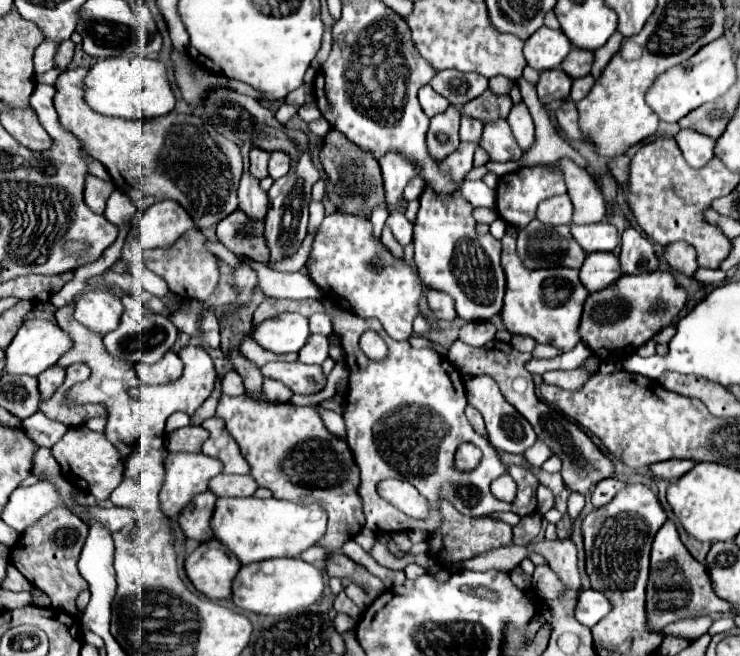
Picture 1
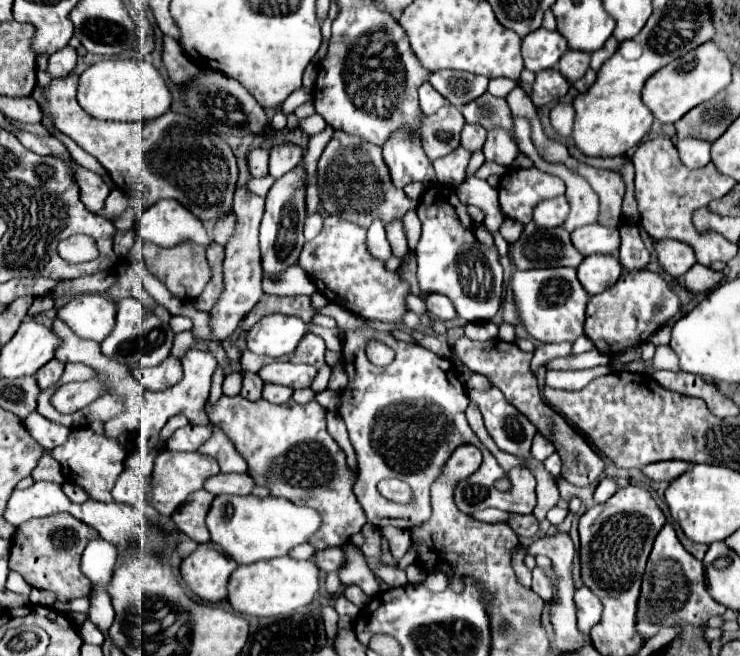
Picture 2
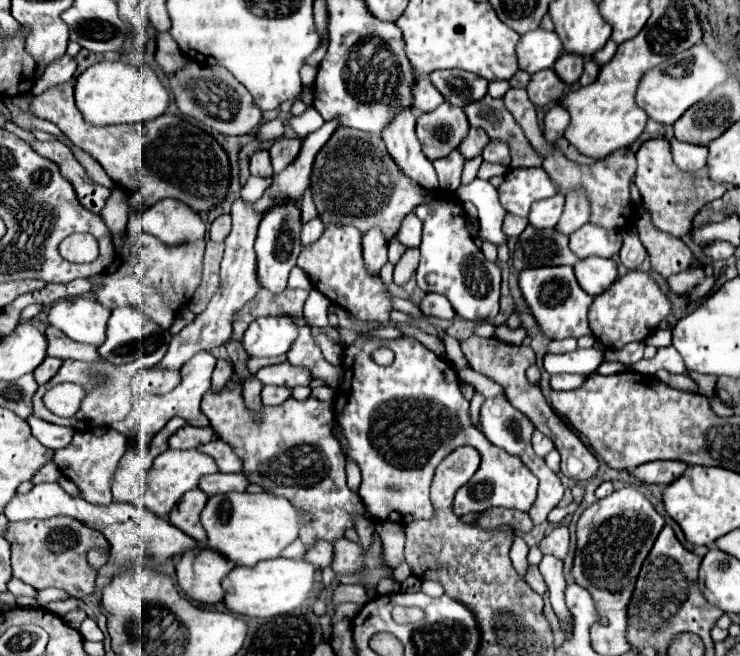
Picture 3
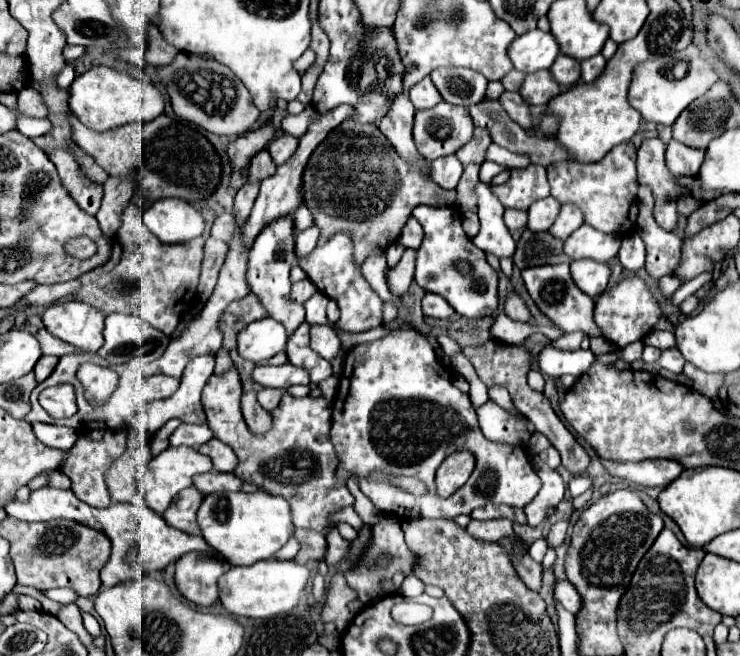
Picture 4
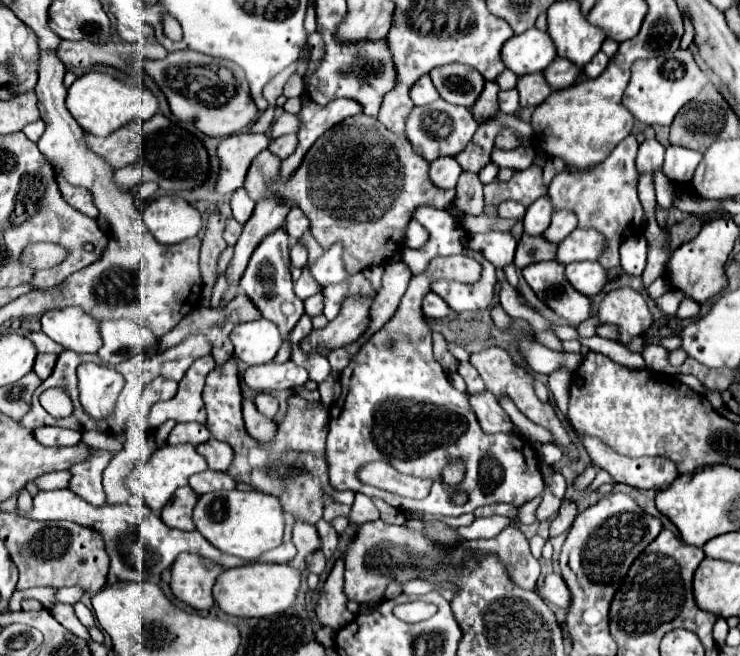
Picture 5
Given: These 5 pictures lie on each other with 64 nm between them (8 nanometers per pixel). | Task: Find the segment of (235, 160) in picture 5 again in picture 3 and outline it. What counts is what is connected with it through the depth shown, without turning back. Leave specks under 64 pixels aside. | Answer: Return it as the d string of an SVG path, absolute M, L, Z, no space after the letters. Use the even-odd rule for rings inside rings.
M276 118L276 120L266 122L266 124L262 124L262 126L258 128L258 132L256 132L256 142L276 140L278 136L282 136L282 132L284 132L284 126L282 126L282 122Z

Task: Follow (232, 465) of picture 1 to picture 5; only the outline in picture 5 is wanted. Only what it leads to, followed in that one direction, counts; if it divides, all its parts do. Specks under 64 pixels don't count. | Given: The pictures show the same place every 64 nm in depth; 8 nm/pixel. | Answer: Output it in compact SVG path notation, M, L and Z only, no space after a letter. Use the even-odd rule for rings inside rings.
M210 438L208 442L196 446L196 450L206 458L210 470L224 472L232 464L232 458L234 458L234 450L230 448L230 444L220 442L216 438Z

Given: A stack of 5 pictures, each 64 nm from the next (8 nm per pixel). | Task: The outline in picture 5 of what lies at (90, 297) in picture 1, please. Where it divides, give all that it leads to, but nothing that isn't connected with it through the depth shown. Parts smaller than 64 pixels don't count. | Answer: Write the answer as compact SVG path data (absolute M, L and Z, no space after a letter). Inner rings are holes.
M76 306L48 310L42 318L42 332L64 350L78 354L94 354L100 348L98 322Z

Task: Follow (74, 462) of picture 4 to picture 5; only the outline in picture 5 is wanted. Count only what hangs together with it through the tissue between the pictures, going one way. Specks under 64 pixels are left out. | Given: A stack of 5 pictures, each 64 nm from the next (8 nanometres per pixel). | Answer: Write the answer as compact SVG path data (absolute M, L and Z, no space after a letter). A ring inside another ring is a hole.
M96 450L96 454L84 464L74 464L70 490L88 500L94 506L102 506L106 502L106 494L102 490L102 472L112 460L112 454L106 450Z

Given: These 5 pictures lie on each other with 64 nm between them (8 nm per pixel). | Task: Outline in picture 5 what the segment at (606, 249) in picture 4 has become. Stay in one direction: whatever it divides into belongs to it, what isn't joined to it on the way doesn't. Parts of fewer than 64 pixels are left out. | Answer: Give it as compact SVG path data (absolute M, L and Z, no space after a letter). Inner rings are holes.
M576 228L568 238L558 244L556 262L570 264L582 260L598 260L598 256L604 252L604 246L606 240L604 236L600 236L600 232Z

